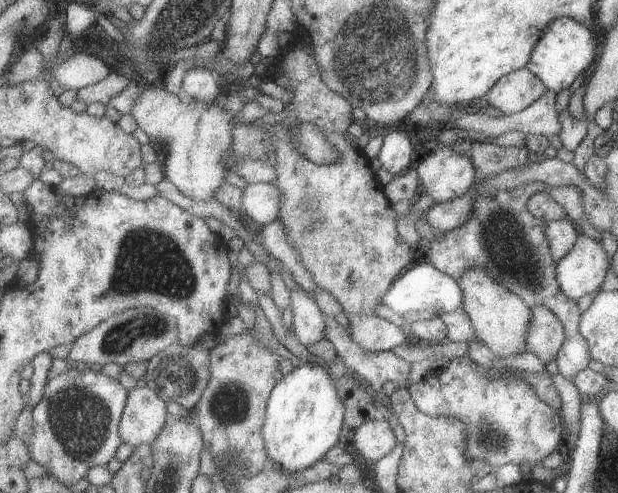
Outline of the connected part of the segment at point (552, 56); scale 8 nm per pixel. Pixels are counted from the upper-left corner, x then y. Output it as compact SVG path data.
M567 17L555 19L542 32L525 68L540 79L547 90L558 93L561 89L570 87L580 73L591 70L598 59L600 41L584 24Z

